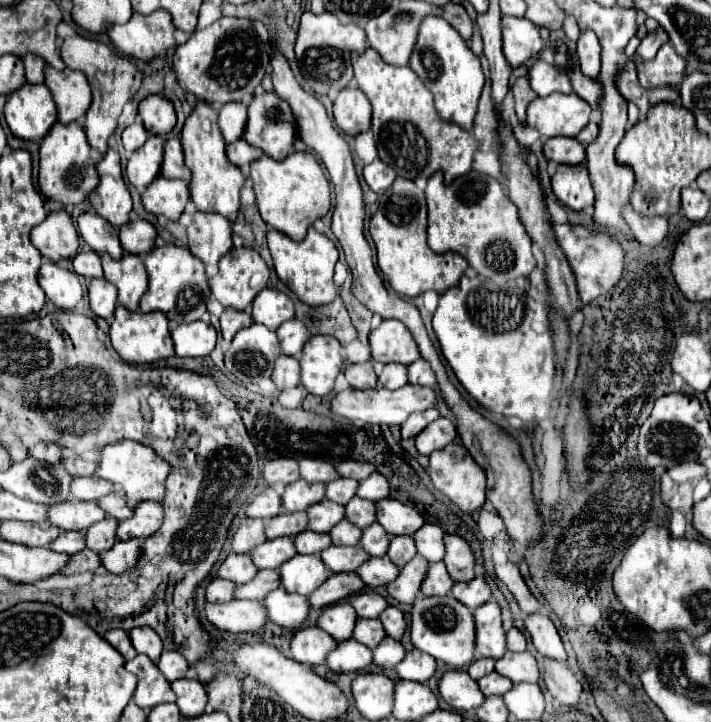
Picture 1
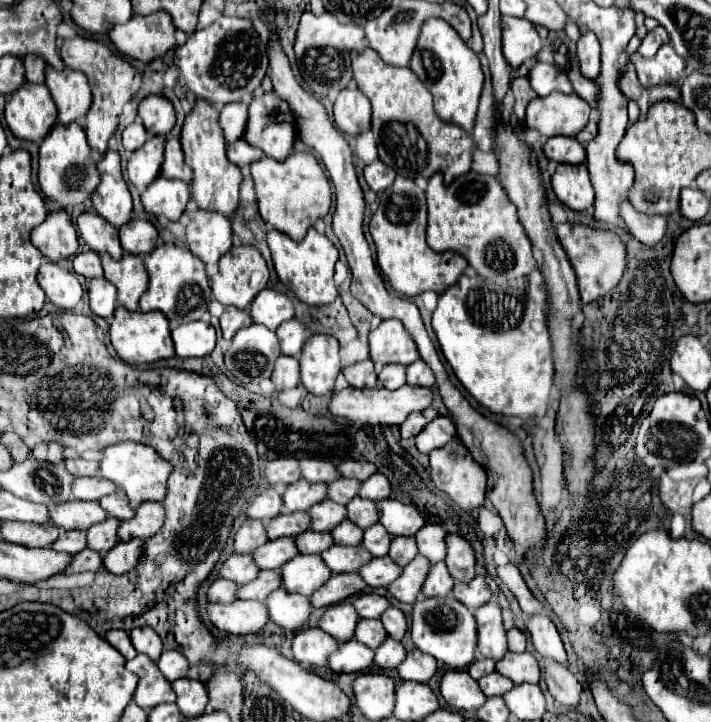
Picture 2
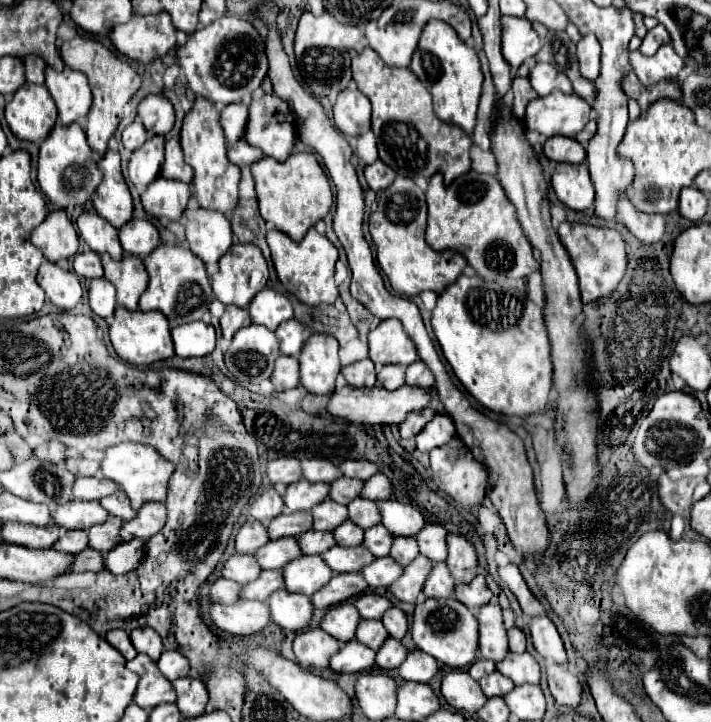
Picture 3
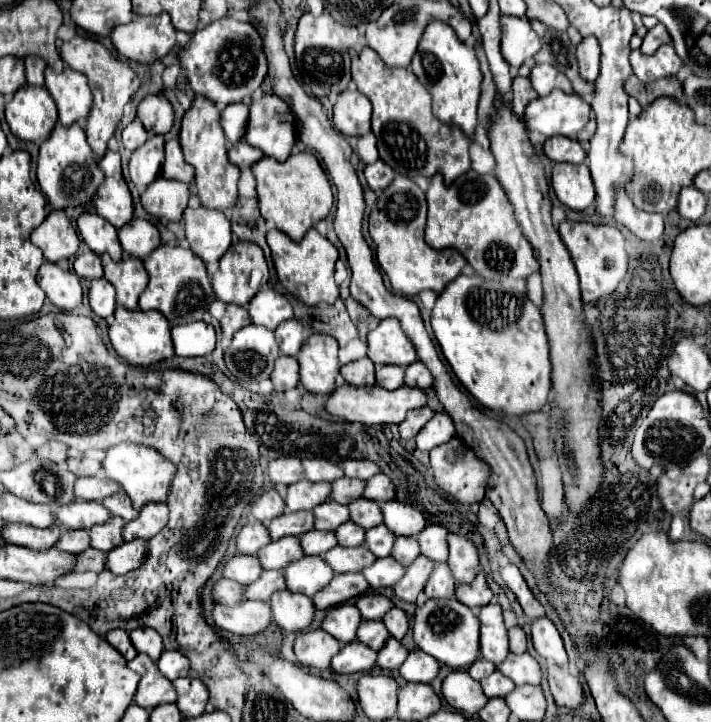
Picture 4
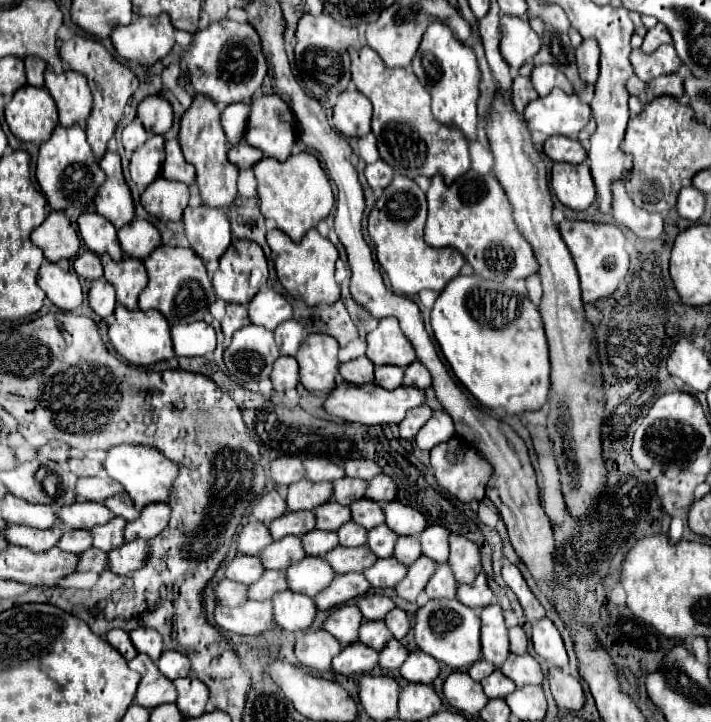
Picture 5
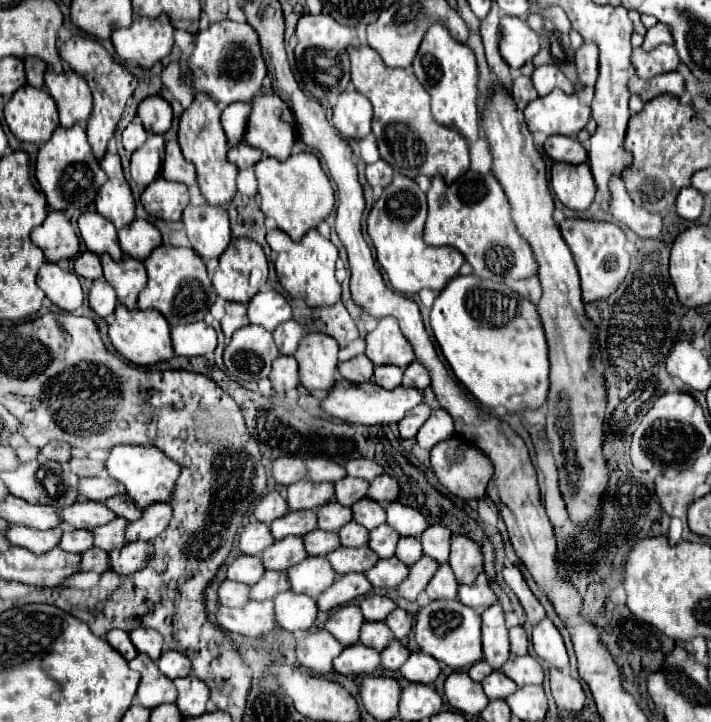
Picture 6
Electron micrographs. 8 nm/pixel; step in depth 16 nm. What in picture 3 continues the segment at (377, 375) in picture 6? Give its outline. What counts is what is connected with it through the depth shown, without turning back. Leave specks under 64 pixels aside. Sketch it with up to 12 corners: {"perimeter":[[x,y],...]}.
{"perimeter":[[386,364],[378,386],[396,390],[406,384],[406,366]]}

